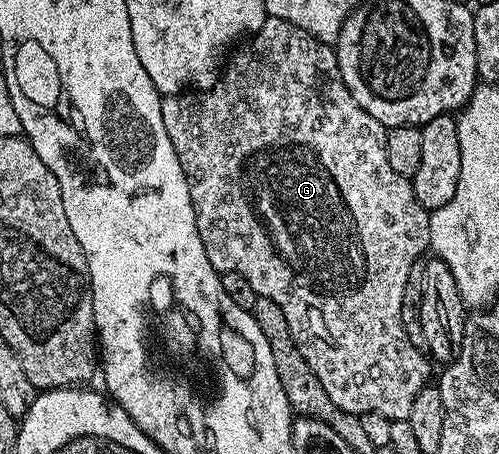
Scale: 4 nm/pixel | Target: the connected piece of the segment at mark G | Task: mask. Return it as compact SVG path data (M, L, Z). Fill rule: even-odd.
M269 16L251 38L250 44L252 46L245 53L238 54L236 58L233 56L227 62L226 68L220 74L220 80L213 89L168 95L160 103L162 123L166 123L166 135L170 135L170 143L174 143L178 163L182 163L182 171L188 180L198 235L202 239L202 247L206 247L206 259L210 259L217 273L234 271L242 275L242 279L246 279L246 283L254 287L257 297L265 297L278 303L278 307L282 307L282 315L286 315L286 324L290 327L290 335L298 351L302 351L306 363L310 363L310 371L318 375L318 383L322 383L326 395L330 395L330 399L334 399L334 403L338 403L342 411L357 415L377 413L386 415L386 419L391 421L406 421L410 415L410 407L414 407L414 395L418 395L418 391L422 391L422 387L430 381L429 358L408 342L400 318L410 267L414 262L421 260L425 256L424 249L426 253L429 248L429 210L418 203L411 180L398 175L398 171L390 167L386 159L388 129L382 123L378 123L374 115L362 111L354 95L350 95L342 79L342 71L338 67L333 46L314 39L314 35L302 31L302 27L294 23L286 23L282 19ZM252 243L256 243L258 249L254 259Z

